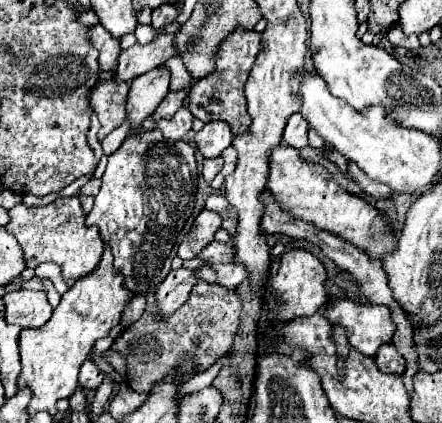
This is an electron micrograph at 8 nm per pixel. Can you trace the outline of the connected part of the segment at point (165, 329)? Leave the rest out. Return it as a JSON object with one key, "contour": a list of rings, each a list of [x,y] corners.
{"contour":[[[198,280],[188,302],[184,302],[174,314],[160,316],[156,298],[152,292],[146,294],[146,308],[132,326],[128,326],[112,344],[112,350],[126,358],[126,382],[134,392],[148,392],[158,380],[174,370],[178,360],[194,360],[196,372],[210,368],[222,358],[236,336],[242,302],[236,290],[228,290],[220,284],[208,284]]]}

